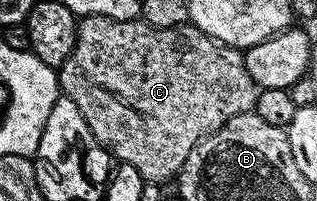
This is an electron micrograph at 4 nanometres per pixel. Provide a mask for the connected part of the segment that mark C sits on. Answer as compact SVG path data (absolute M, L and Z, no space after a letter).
M83 16L77 21L75 50L59 70L59 88L79 106L91 134L109 151L114 161L130 164L146 182L164 185L180 172L187 154L231 118L257 106L258 86L247 74L242 49L221 44L193 23L156 28L144 20L112 20Z

